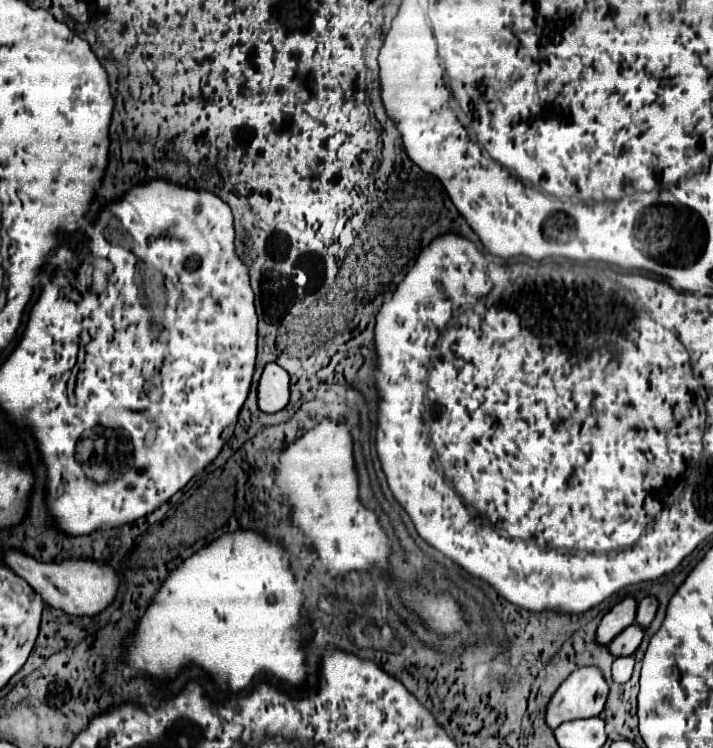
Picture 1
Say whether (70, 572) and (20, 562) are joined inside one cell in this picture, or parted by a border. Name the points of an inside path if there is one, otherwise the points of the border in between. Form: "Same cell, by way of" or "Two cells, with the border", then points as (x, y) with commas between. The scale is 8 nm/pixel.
Same cell, by way of (45, 568)

